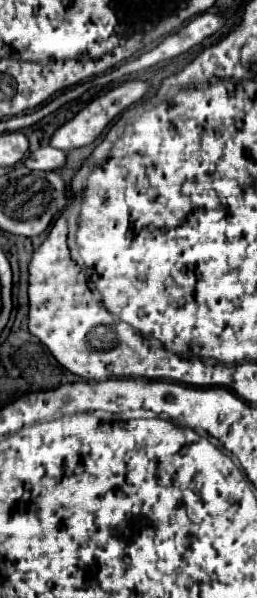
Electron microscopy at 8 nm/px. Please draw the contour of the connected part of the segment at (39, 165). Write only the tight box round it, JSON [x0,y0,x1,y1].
[23,146,65,170]

